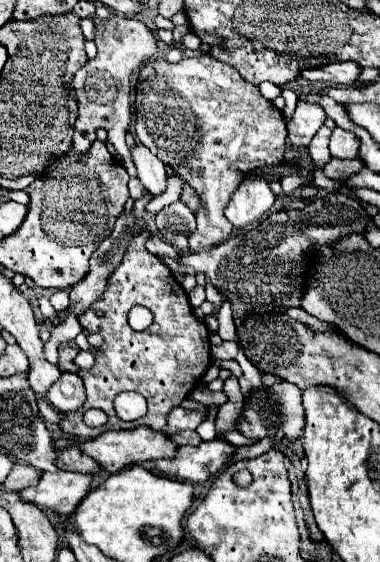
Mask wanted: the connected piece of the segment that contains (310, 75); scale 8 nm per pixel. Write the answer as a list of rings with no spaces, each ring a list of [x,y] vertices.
[[[328,63],[326,67],[314,67],[314,69],[304,69],[300,71],[300,77],[308,81],[324,81],[332,85],[356,85],[358,75],[360,75],[360,65],[356,63]]]

